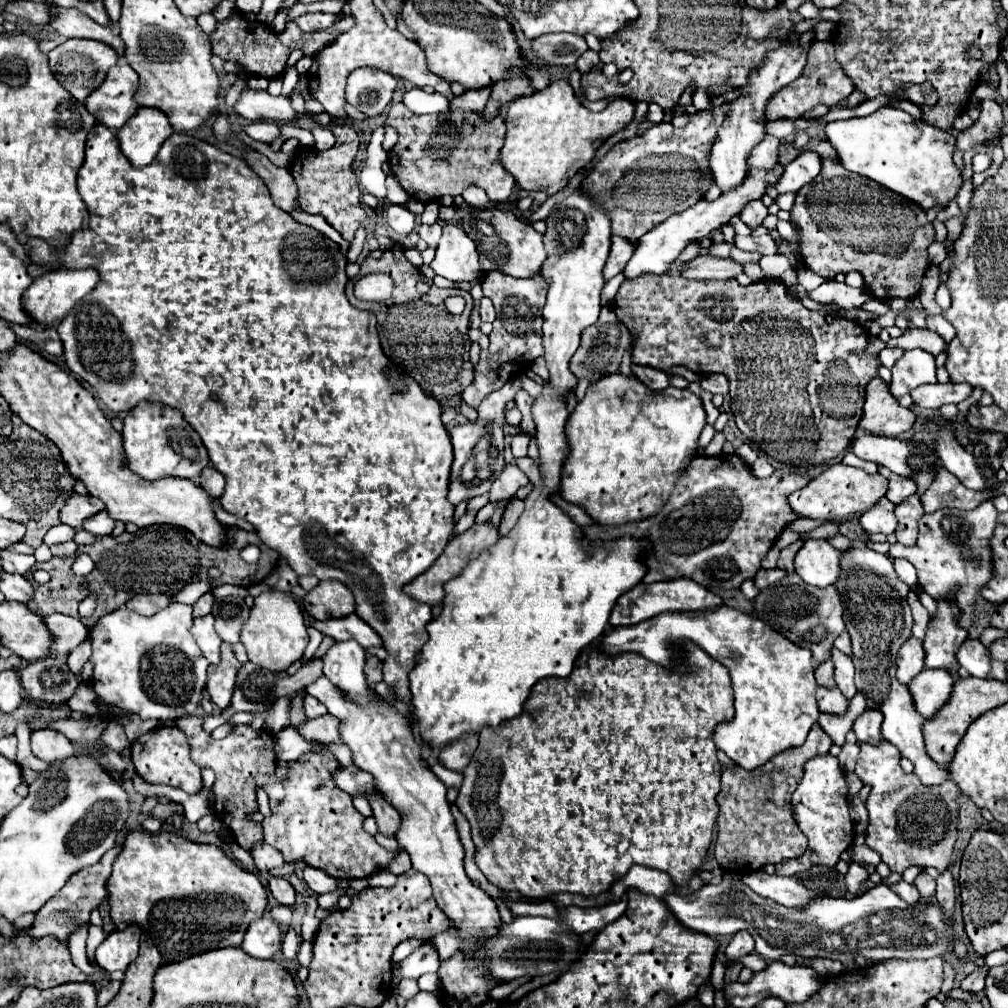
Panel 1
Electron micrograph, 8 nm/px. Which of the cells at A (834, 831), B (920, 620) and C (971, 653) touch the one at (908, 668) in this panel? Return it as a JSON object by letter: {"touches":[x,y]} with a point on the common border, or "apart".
{"A":"apart","B":{"touches":[916,638]},"C":"apart"}

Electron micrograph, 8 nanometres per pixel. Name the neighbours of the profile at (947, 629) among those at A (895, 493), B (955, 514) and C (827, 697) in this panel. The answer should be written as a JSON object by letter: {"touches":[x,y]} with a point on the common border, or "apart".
{"A":"apart","B":{"touches":[958,613]},"C":"apart"}

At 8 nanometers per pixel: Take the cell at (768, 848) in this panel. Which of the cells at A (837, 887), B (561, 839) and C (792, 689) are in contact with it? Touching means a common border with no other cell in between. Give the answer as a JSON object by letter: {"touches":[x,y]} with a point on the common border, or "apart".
{"A":{"touches":[753,872]},"B":{"touches":[717,795]},"C":{"touches":[776,754]}}

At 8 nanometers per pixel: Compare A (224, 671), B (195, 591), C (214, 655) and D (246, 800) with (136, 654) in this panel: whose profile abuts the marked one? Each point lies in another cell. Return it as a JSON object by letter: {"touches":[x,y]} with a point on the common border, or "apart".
{"A":{"touches":[206,679]},"B":{"touches":[182,602]},"C":{"touches":[197,643]},"D":{"touches":[183,716]}}

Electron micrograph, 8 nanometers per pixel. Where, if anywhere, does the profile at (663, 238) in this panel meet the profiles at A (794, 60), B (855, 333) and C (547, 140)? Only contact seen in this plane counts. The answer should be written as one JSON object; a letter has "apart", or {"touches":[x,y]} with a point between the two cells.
{"A":{"touches":[739,185]},"B":{"touches":[666,270]},"C":"apart"}

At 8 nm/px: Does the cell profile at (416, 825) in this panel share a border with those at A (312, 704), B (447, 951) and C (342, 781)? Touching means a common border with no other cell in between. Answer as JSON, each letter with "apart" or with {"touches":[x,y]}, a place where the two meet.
{"A":{"touches":[318,700]},"B":{"touches":[463,936]},"C":{"touches":[370,776]}}

